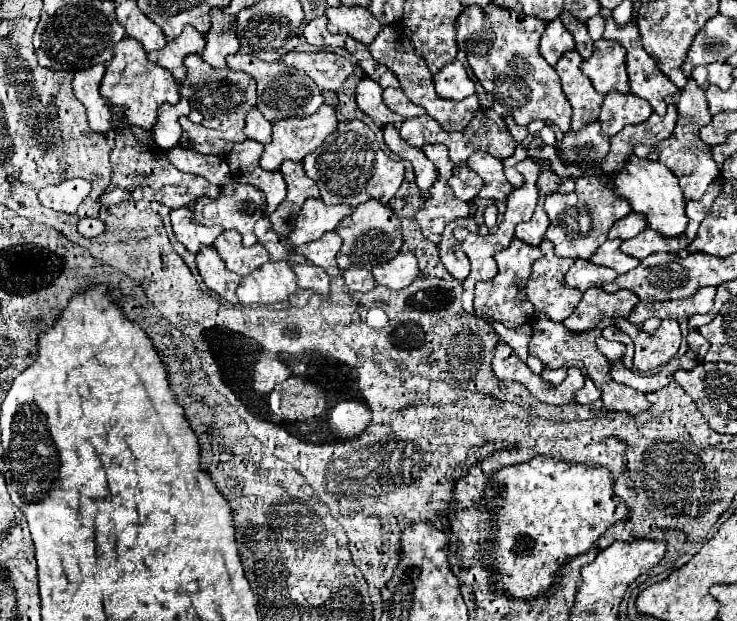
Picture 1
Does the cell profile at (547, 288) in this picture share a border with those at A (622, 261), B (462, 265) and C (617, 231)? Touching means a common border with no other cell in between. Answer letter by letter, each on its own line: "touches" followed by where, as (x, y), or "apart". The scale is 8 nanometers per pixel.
A: apart
B: apart
C: apart

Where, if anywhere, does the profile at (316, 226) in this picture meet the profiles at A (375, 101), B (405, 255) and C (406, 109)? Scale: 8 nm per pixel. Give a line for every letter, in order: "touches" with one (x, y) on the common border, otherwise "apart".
A: apart
B: apart
C: apart

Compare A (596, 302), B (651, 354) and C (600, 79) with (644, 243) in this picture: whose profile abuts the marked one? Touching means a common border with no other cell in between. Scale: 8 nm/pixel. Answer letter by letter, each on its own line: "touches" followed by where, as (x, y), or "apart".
A: apart
B: apart
C: apart

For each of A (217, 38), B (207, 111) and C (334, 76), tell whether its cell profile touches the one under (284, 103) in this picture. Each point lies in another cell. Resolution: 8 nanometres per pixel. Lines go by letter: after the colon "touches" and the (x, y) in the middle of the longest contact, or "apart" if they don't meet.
A: touches (227, 56)
B: touches (251, 77)
C: touches (304, 72)

